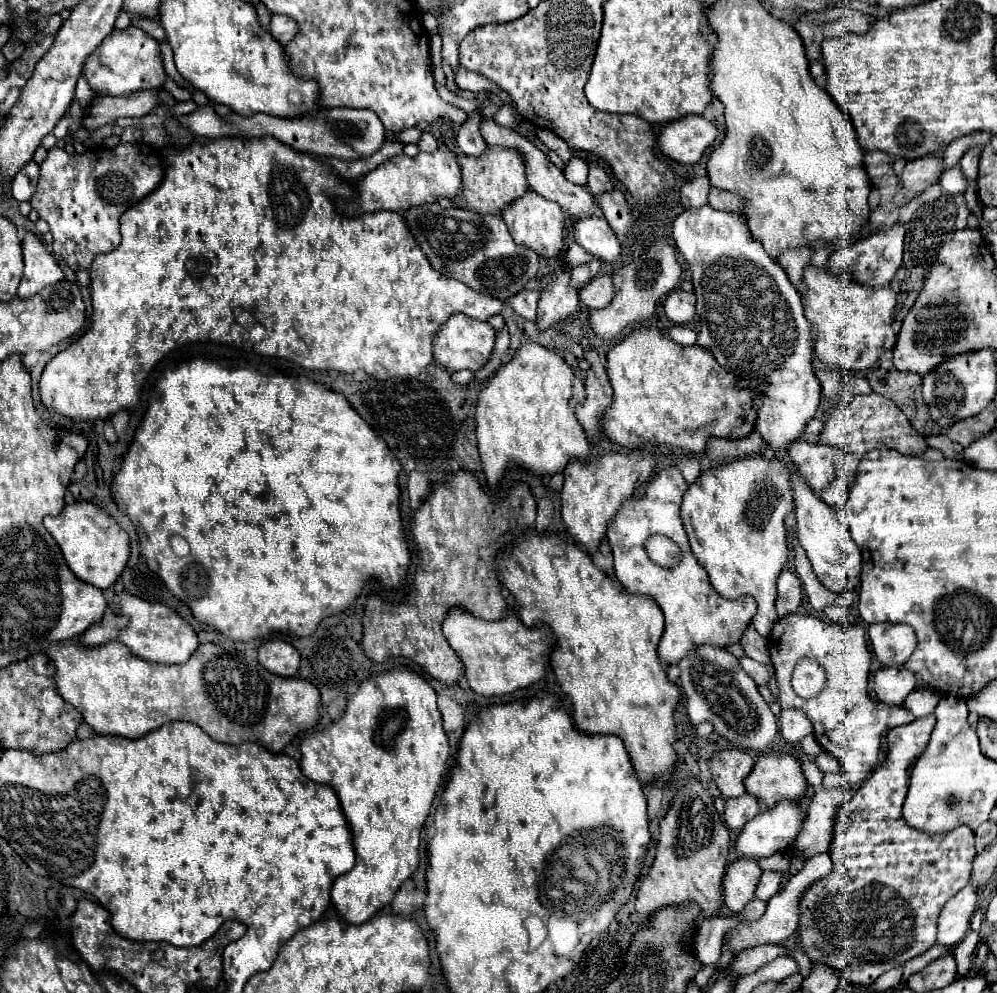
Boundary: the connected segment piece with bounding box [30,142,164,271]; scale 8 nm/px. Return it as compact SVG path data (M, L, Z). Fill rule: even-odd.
M142 142L139 145L118 144L112 149L112 161L108 156L107 165L94 159L94 155L72 157L62 151L62 147L52 147L40 165L40 181L30 205L50 225L54 255L72 271L90 269L96 255L108 253L120 245L120 215L152 193L152 189L158 187L162 173L156 153ZM122 174L126 179L120 177Z

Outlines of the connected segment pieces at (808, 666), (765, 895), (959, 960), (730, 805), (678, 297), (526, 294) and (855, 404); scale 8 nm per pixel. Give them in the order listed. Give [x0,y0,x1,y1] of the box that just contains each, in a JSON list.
[[792,659,826,697],[756,871,786,903],[953,931,979,975],[724,793,760,831],[664,289,696,323],[508,274,552,321],[818,393,928,471]]

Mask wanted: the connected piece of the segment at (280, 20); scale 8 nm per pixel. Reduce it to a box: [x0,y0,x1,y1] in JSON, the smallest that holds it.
[270,13,298,45]

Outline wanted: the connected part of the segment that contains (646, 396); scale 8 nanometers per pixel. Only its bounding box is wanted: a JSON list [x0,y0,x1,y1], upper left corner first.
[600,327,755,455]

